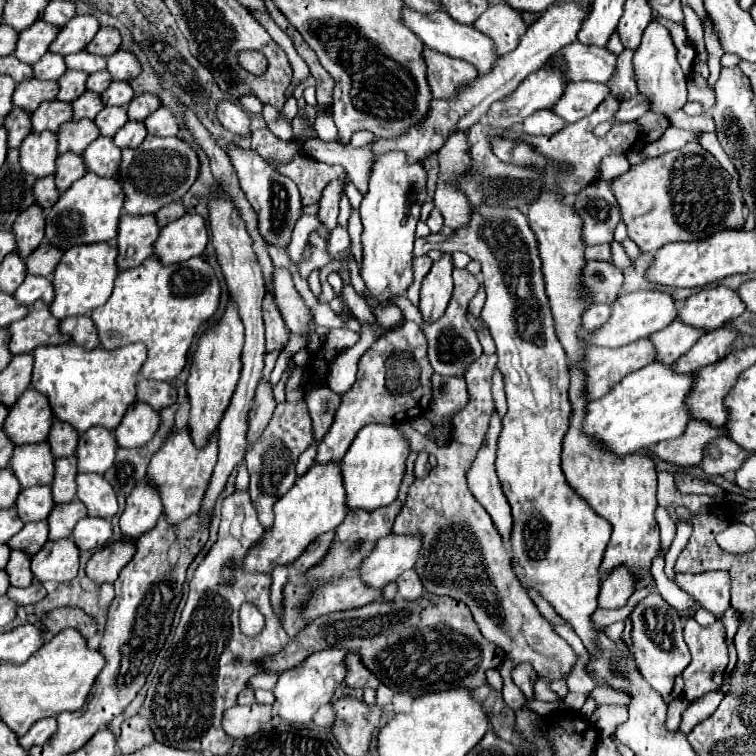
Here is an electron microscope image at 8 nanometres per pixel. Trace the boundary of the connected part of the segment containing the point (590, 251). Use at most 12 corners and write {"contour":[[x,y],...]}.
{"contour":[[586,247],[586,259],[612,261],[610,247]]}

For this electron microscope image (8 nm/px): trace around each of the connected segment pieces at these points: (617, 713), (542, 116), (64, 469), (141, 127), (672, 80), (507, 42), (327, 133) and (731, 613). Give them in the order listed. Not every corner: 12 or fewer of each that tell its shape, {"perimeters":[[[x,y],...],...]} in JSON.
{"perimeters":[[[601,705],[589,718],[599,736],[611,737],[628,708]],[[540,109],[522,123],[526,135],[554,135],[564,119]],[[76,457],[56,459],[56,503],[76,497]],[[128,121],[116,135],[118,147],[138,147],[148,131],[144,121]],[[656,21],[634,53],[638,93],[668,119],[686,79],[668,29]],[[490,5],[474,27],[494,41],[498,55],[516,49],[526,31],[520,13]],[[318,111],[316,133],[322,141],[336,141],[332,115]],[[732,607],[724,613],[724,627],[730,639],[734,639],[740,613]]]}

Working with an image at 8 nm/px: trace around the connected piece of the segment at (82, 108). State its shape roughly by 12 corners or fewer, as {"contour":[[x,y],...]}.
{"contour":[[86,91],[72,103],[74,121],[94,119],[104,109],[98,93]]}

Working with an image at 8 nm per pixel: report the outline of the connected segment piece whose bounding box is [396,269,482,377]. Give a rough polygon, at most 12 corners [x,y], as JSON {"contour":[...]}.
{"contour":[[454,269],[446,313],[426,325],[418,307],[396,299],[404,317],[420,323],[430,365],[462,377],[482,355],[466,319],[478,277]]}

